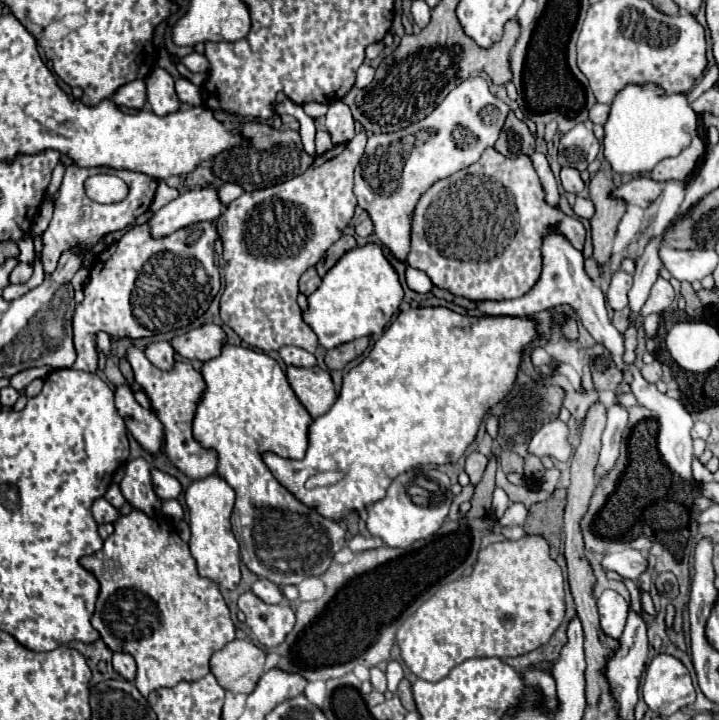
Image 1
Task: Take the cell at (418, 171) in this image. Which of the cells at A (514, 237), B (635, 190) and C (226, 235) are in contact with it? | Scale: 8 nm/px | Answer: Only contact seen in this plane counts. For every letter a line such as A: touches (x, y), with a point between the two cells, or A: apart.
A: touches (430, 187)
B: apart
C: touches (354, 171)

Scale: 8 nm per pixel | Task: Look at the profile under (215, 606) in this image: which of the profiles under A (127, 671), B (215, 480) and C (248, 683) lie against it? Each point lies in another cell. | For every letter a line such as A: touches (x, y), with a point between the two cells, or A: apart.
A: touches (133, 660)
B: touches (211, 579)
C: touches (217, 651)

